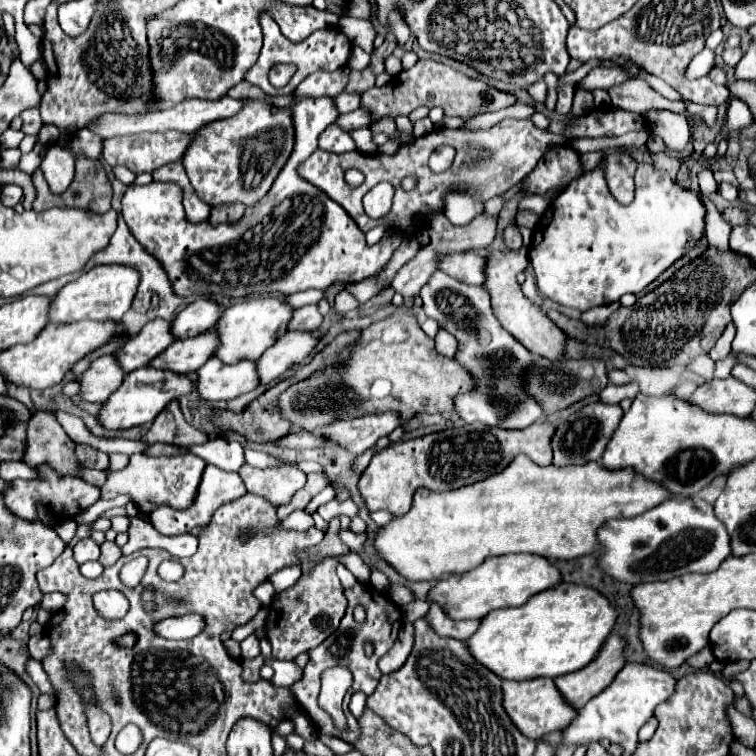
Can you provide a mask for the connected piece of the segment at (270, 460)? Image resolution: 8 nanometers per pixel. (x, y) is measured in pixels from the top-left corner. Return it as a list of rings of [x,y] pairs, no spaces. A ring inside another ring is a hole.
[[[246,448],[244,452],[245,461],[253,467],[265,469],[269,467],[279,466],[279,461],[264,452],[256,451],[252,458],[252,449]]]

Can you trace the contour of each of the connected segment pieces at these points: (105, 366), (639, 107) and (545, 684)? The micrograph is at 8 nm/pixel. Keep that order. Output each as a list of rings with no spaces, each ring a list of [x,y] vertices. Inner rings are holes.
[[[115,354],[97,358],[89,370],[79,378],[81,382],[81,396],[87,402],[105,402],[121,384],[125,372],[119,366]]]
[[[635,78],[635,80],[629,80],[621,86],[613,86],[609,90],[609,94],[611,94],[611,102],[617,108],[623,108],[629,112],[643,114],[643,112],[649,112],[653,108],[659,108],[659,110],[671,110],[671,112],[685,114],[683,102],[673,102],[673,100],[663,98],[643,78]]]
[[[535,678],[535,680],[521,680],[521,682],[503,680],[503,702],[507,714],[511,716],[511,720],[515,720],[515,726],[527,738],[533,740],[539,740],[553,730],[561,730],[561,726],[567,728],[577,716],[575,714],[577,710],[571,704],[567,704],[563,694],[557,690],[553,678]]]

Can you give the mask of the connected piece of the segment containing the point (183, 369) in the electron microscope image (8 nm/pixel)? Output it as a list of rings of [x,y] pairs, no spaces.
[[[211,328],[195,338],[177,340],[175,344],[171,344],[171,348],[161,352],[157,360],[151,362],[151,366],[181,374],[197,372],[215,354],[215,348],[219,348],[219,332]]]

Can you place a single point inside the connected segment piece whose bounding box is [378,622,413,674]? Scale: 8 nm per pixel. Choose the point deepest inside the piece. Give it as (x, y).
(395, 658)

